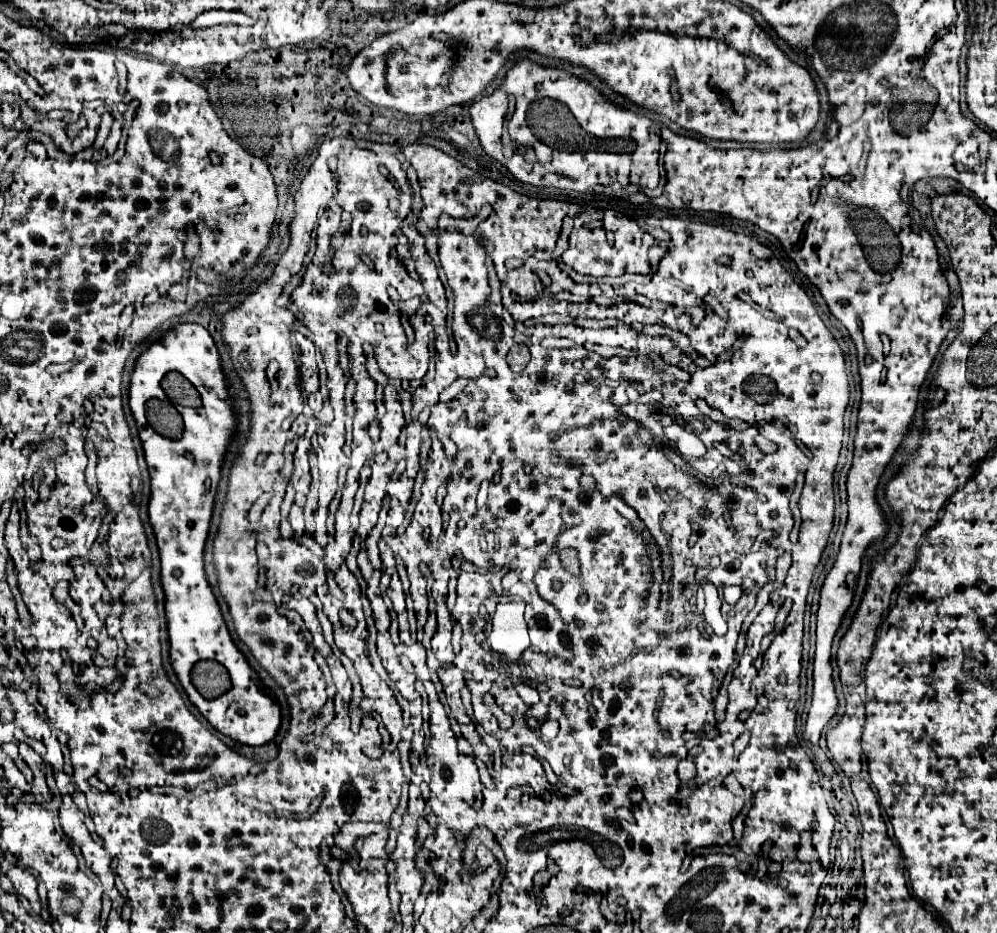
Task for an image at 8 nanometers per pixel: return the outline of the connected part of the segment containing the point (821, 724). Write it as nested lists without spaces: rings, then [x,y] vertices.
[[[816,633],[814,655],[814,695],[806,719],[806,739],[818,745],[824,727],[834,719],[838,709],[838,697],[832,681],[830,665],[832,643],[836,633]]]

